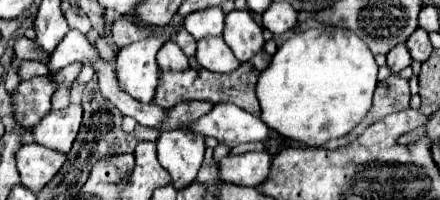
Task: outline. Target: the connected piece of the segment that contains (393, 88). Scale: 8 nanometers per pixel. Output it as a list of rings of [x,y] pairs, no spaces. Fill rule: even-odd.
[[[398,74],[390,76],[388,80],[384,82],[378,82],[378,88],[374,92],[374,104],[370,108],[370,112],[364,116],[364,120],[344,138],[338,138],[338,140],[330,140],[326,142],[322,148],[330,150],[330,148],[336,148],[336,146],[344,146],[348,142],[352,142],[354,138],[358,138],[372,122],[392,114],[392,112],[400,112],[400,110],[406,110],[408,108],[408,102],[410,102],[410,88],[408,88],[408,80],[400,78]]]

